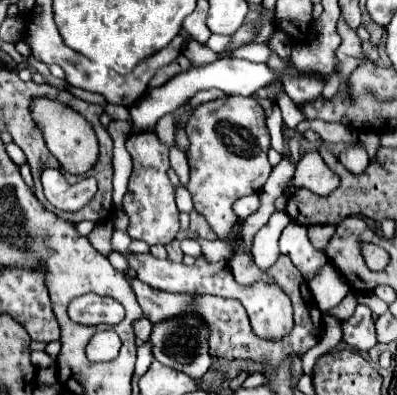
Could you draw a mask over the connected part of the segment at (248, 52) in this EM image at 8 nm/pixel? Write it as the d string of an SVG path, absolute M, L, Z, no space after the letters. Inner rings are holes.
M247 46L247 48L237 50L233 56L249 58L251 62L267 62L269 56L271 56L271 50L267 46Z

